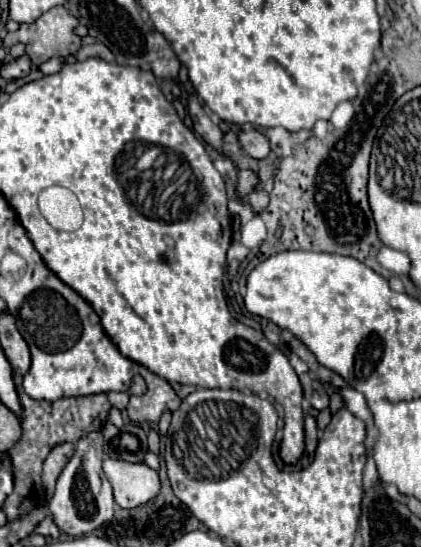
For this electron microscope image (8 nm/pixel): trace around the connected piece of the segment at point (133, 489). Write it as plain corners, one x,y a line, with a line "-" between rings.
108,457
104,461
104,473
114,487
116,503
124,509
144,505
144,501
156,497
160,489
158,473
146,463
130,463

